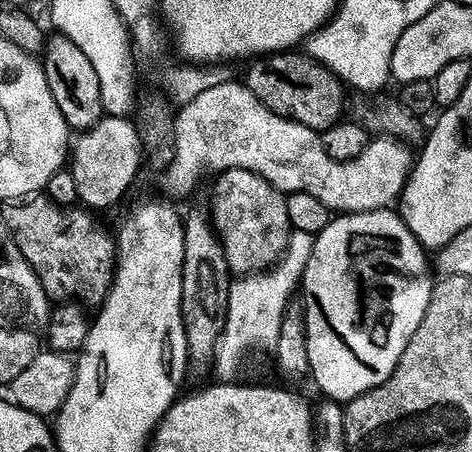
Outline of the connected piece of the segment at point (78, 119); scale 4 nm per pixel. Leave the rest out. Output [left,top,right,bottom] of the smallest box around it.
[40,32,103,130]

